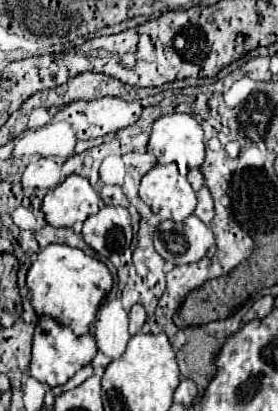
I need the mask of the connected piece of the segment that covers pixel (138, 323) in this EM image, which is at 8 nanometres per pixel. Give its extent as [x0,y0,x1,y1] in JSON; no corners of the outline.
[130,304,146,336]

